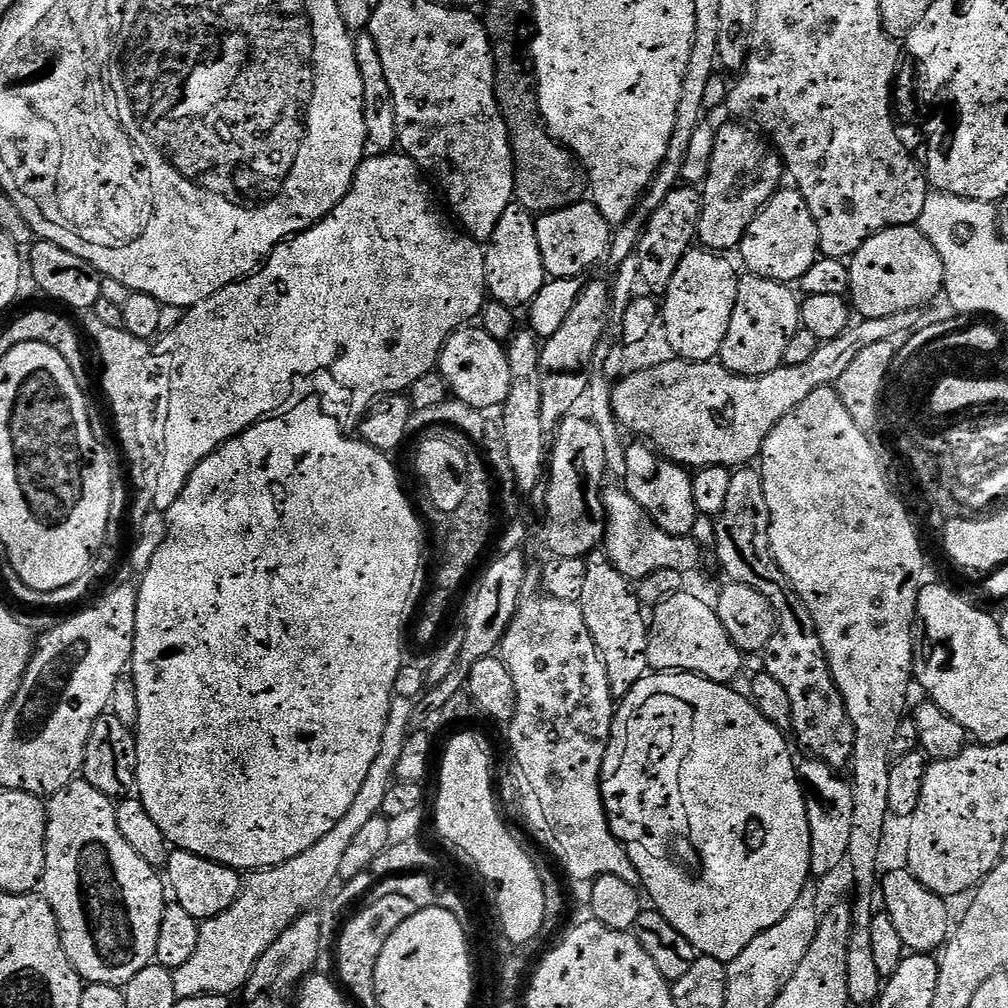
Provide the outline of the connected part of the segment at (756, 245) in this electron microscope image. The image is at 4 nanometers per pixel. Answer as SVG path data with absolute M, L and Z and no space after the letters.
M781 187L766 202L765 206L749 224L748 232L741 238L738 254L744 259L749 273L767 280L777 280L779 284L795 285L814 266L820 256L820 235L815 218L810 214L810 206L806 206L806 198L795 187Z

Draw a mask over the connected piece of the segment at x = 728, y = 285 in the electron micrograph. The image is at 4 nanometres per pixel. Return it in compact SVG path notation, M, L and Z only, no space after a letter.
M696 246L686 254L686 258L682 258L678 270L674 270L674 278L662 300L662 325L679 359L702 364L715 361L719 357L722 342L726 342L726 334L730 330L730 318L738 302L740 285L738 271L736 272L735 266L727 258L727 255L719 251L709 251L703 246Z

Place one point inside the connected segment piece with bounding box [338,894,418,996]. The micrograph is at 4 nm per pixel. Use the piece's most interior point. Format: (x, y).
(364, 938)

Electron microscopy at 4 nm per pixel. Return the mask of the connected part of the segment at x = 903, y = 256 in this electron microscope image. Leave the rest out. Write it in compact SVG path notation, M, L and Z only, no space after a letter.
M916 226L888 228L874 234L850 257L848 273L851 307L866 320L924 308L944 290L942 258Z

